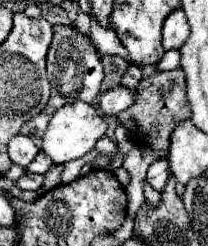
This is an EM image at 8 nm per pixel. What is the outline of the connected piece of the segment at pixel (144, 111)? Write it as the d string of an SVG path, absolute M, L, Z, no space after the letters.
M179 68L171 70L171 72L153 72L151 76L143 78L137 86L135 104L117 116L119 124L127 128L133 142L145 144L155 152L159 152L159 150L169 152L169 136L171 136L173 128L179 122L183 122L185 118L191 118L191 108L187 102L183 70L179 70Z

